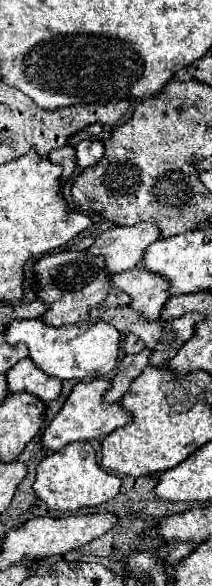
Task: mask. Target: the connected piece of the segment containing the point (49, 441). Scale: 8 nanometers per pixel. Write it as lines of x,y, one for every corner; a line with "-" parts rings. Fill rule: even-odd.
98,378
98,380
86,380
78,382
70,396
66,398
62,410
56,414
56,418
50,422
50,426
42,432
40,436
40,446
46,454
58,452
70,442
80,442
80,440
100,440
108,436
112,430
124,426
130,422
130,414
120,406
120,404
106,404
102,402
102,394
110,388
110,380

